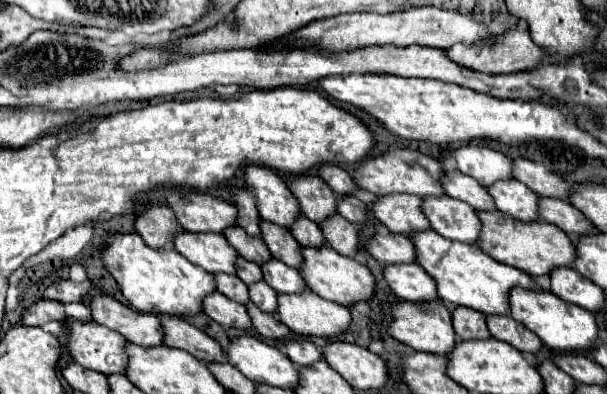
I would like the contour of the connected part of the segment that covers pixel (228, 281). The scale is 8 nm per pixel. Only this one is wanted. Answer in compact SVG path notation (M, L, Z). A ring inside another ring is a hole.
M214 273L214 281L216 281L216 291L226 295L228 299L242 303L242 305L248 301L248 287L236 275Z

